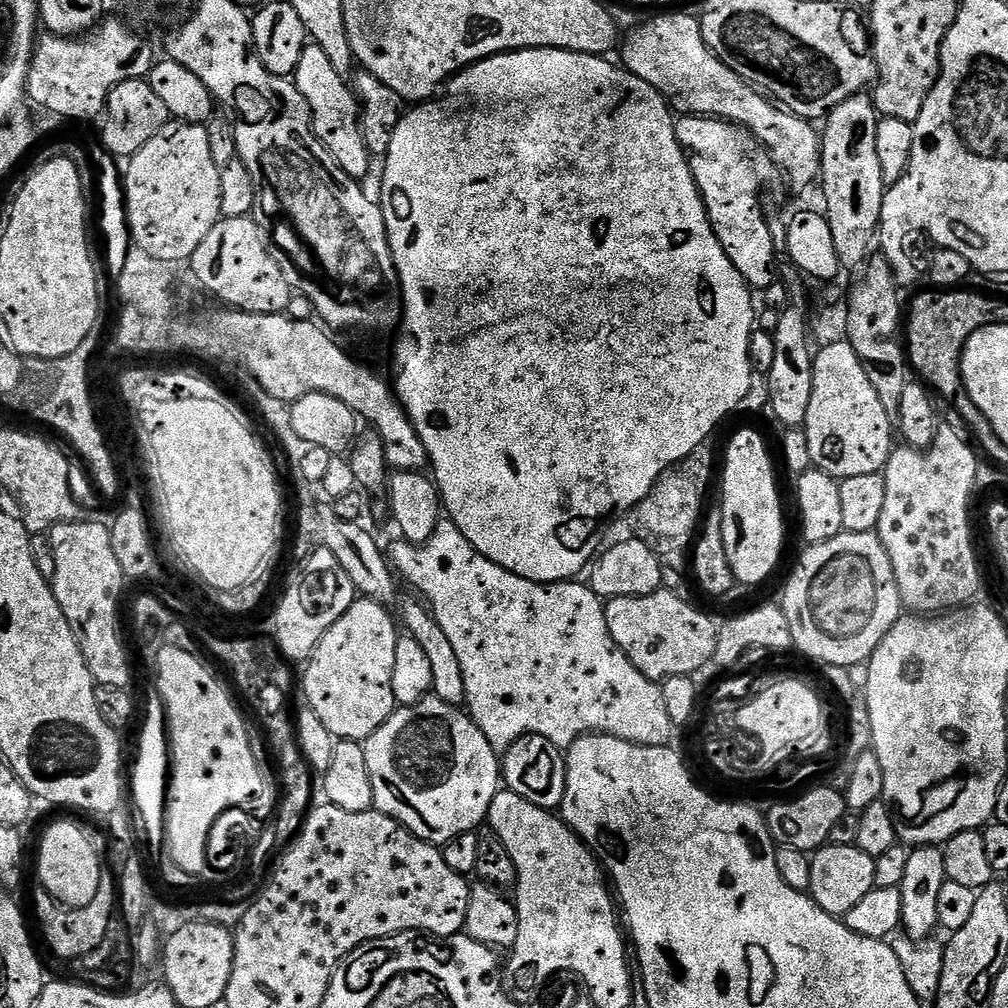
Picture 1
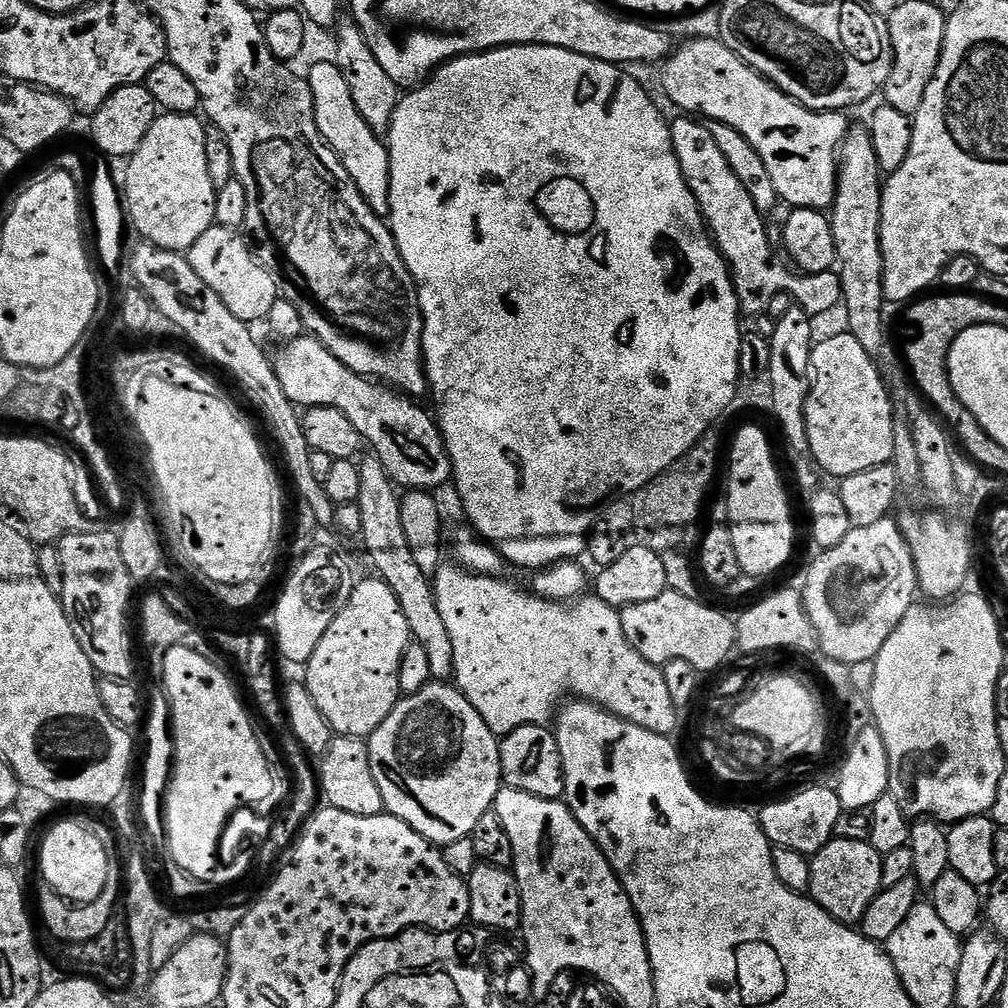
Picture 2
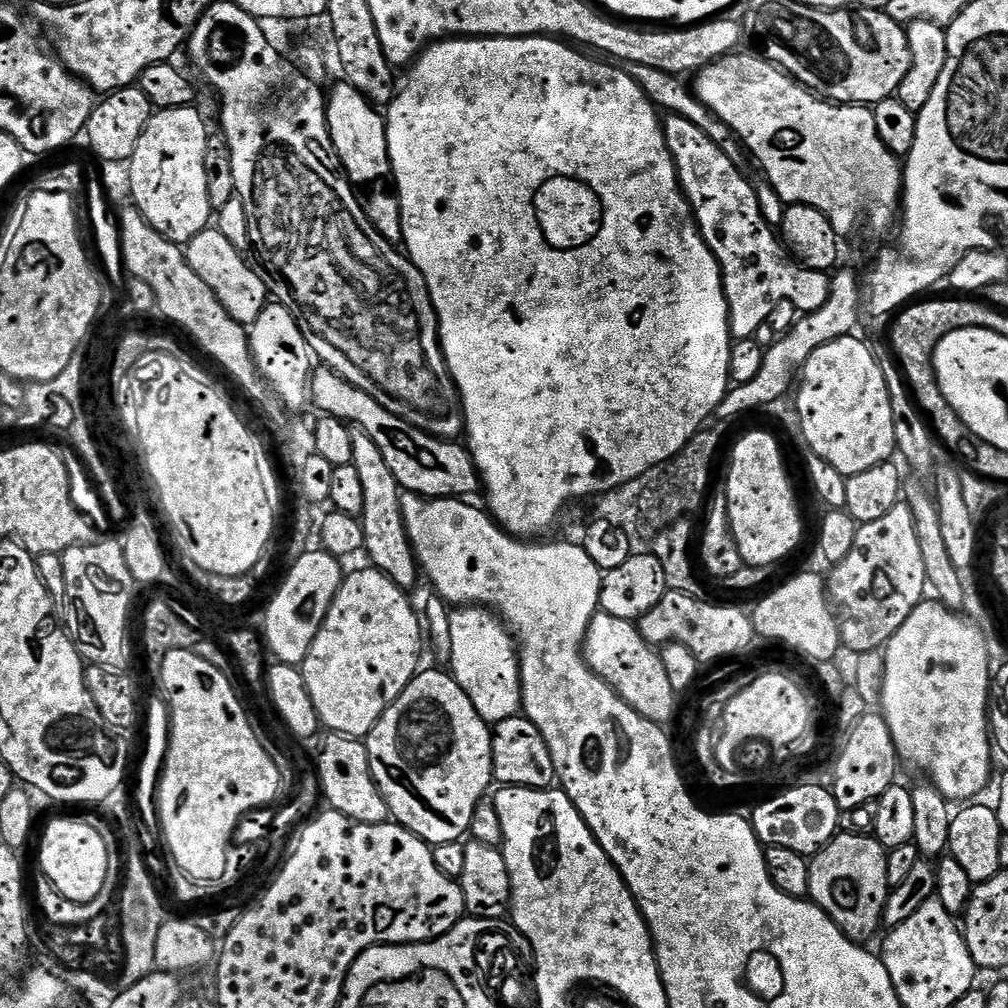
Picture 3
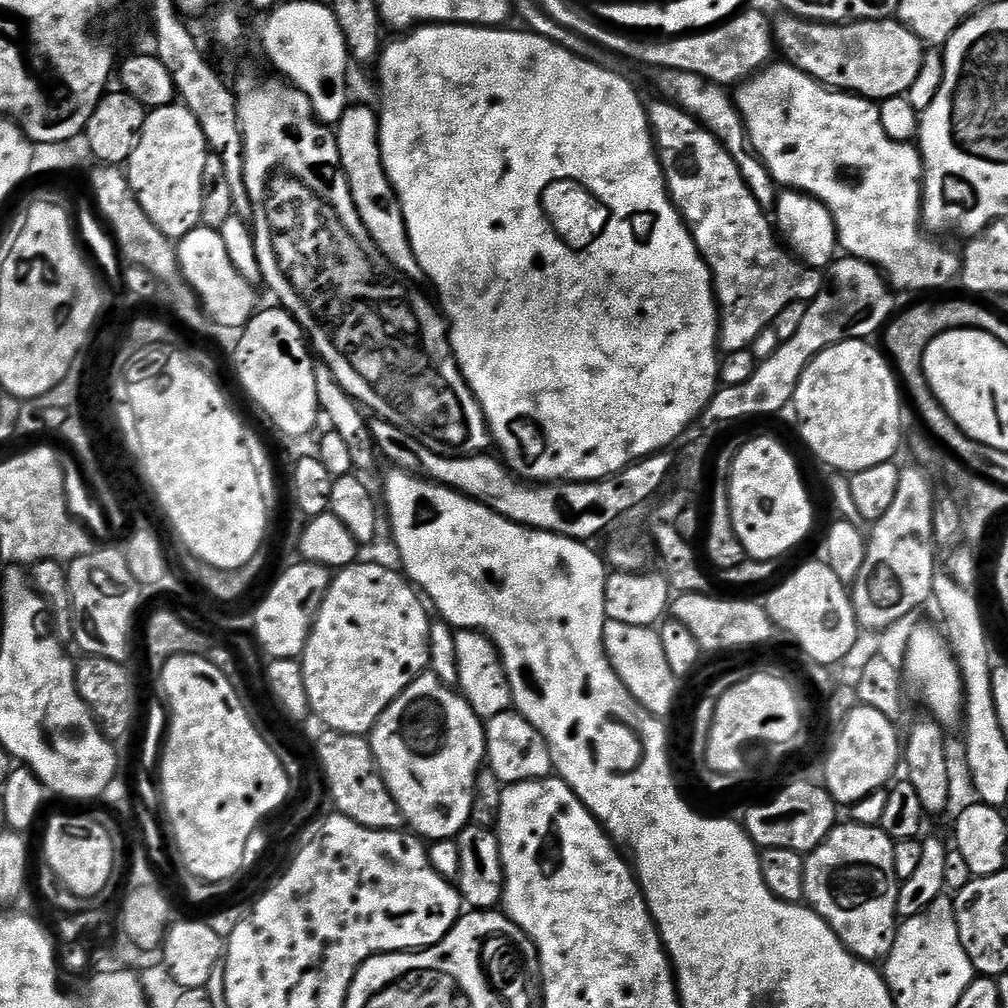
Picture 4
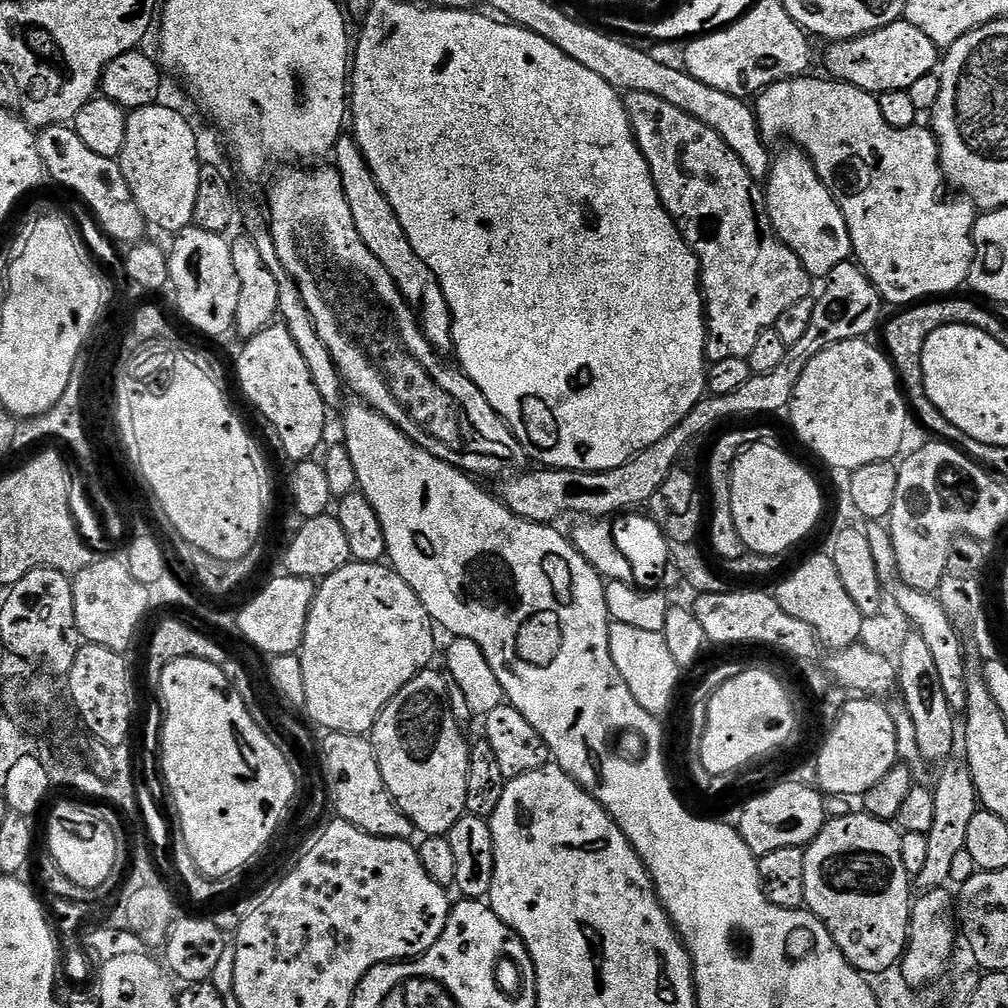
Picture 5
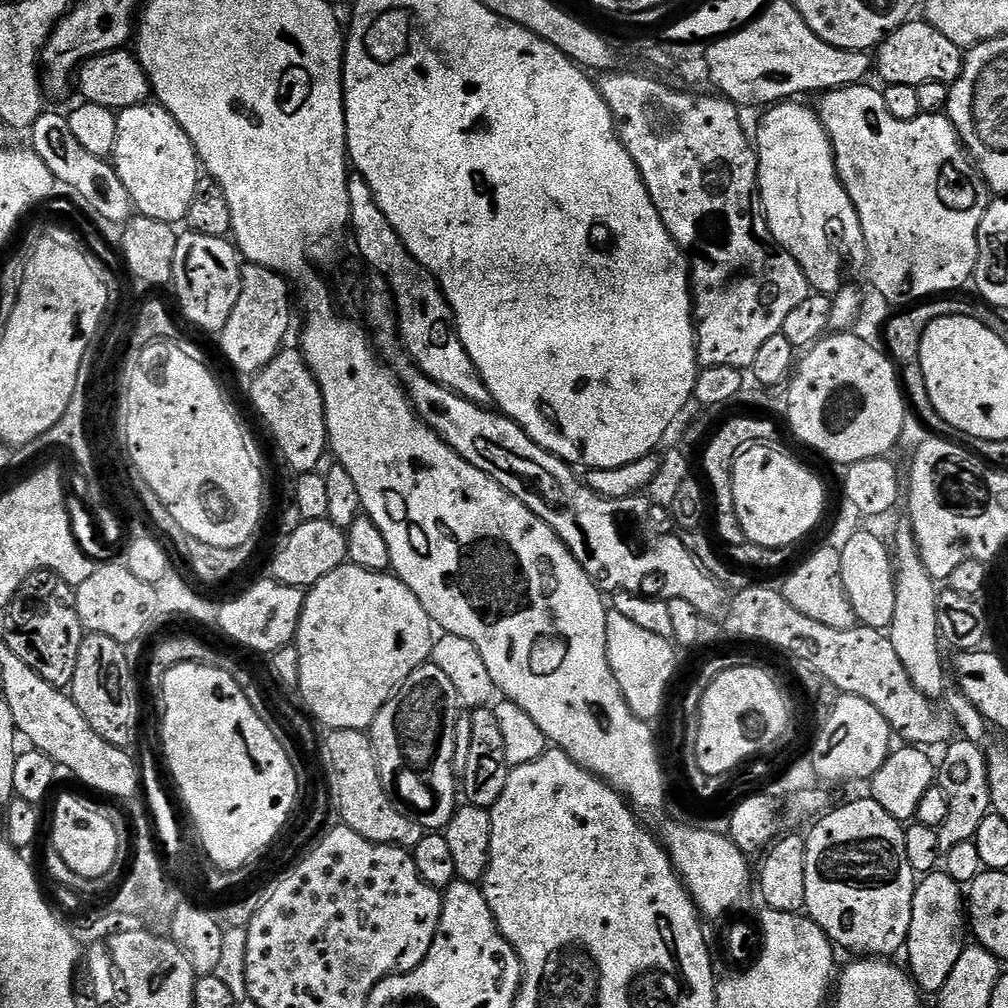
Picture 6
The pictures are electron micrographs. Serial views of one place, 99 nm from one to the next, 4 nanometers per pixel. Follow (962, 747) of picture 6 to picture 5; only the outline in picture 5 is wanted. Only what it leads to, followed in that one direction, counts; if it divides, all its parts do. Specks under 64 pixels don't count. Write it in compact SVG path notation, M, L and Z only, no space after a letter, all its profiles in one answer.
M952 758L945 764L948 765L941 770L940 777L937 778L936 784L934 783L934 823L932 823L928 831L930 847L927 861L923 866L922 874L918 874L914 878L915 887L919 889L921 893L932 891L935 888L943 888L949 883L950 869L952 863L954 863L954 857L965 852L966 830L970 826L970 818L974 818L974 814L978 810L978 801L976 799L976 791L974 790L974 778L968 769L967 760L963 758Z

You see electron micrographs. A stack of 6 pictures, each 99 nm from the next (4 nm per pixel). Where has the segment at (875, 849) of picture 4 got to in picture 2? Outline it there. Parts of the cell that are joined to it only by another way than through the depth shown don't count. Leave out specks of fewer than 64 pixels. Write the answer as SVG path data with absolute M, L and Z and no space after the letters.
M833 838L822 851L811 857L810 896L827 910L839 924L859 925L870 902L882 890L882 862L884 857L874 850L871 842L850 842Z

